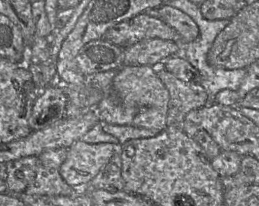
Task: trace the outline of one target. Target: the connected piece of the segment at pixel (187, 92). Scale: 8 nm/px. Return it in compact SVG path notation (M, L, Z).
M165 69L156 75L169 92L167 127L180 127L191 110L206 106L207 93L201 84L182 81Z

